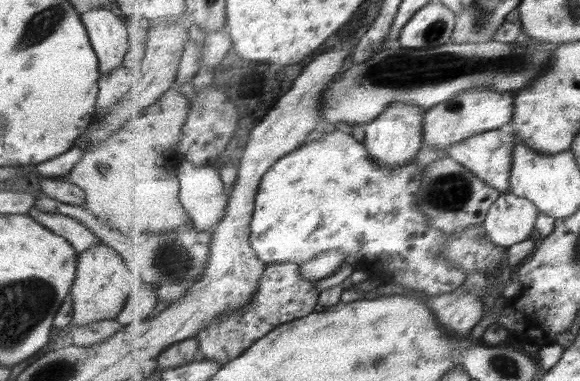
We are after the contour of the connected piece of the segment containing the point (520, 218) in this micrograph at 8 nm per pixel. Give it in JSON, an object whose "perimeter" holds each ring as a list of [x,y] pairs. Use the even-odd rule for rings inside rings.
{"perimeter":[[[504,192],[488,212],[484,226],[495,244],[515,247],[532,238],[541,210],[532,200],[512,192]]]}

